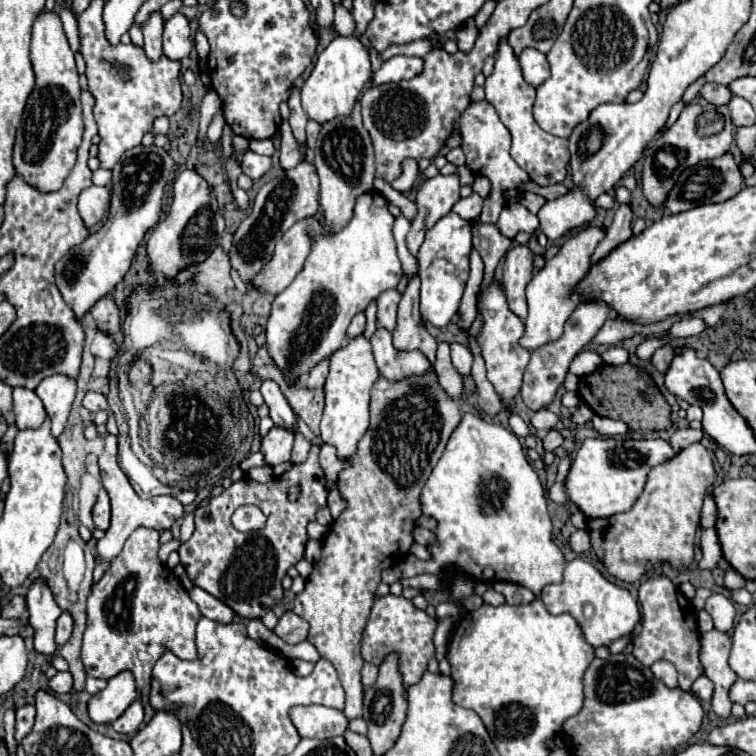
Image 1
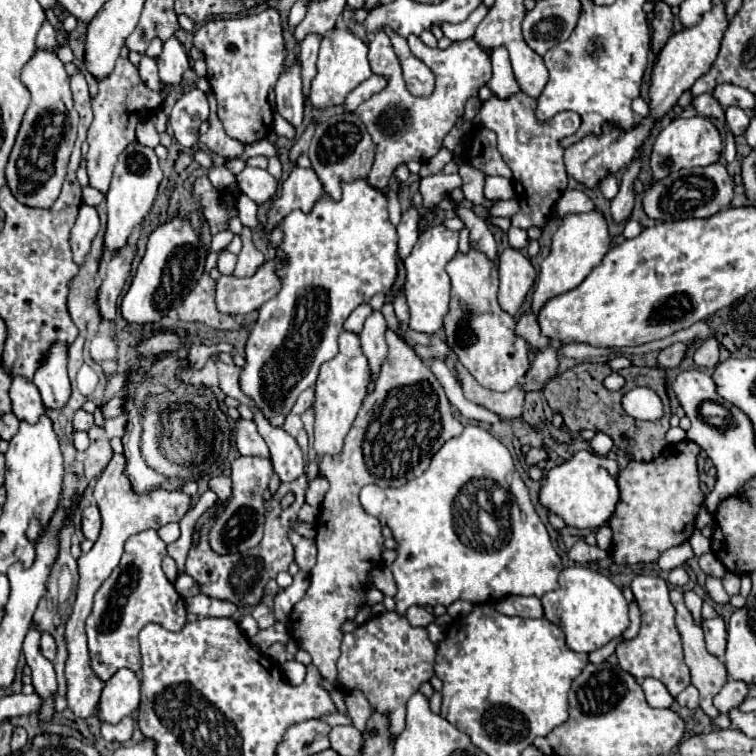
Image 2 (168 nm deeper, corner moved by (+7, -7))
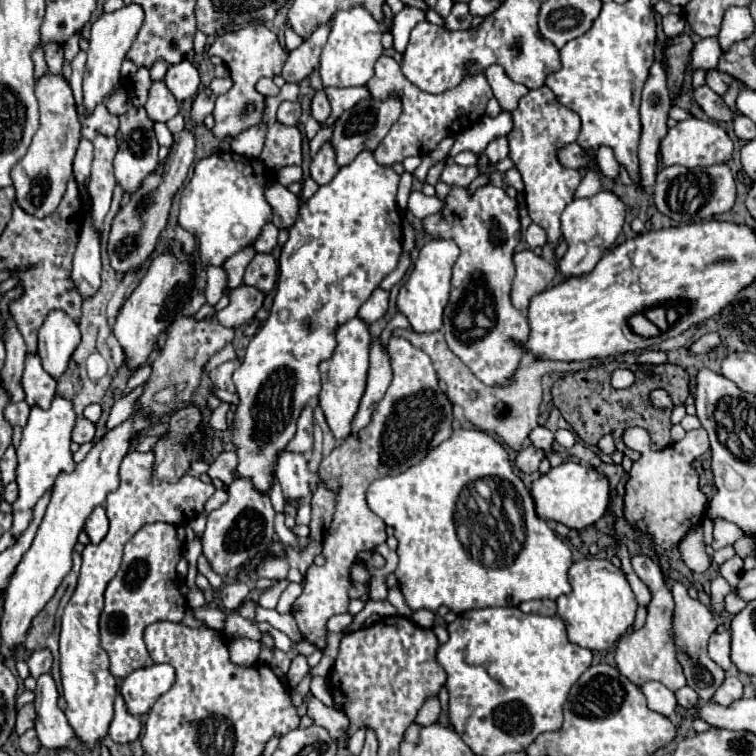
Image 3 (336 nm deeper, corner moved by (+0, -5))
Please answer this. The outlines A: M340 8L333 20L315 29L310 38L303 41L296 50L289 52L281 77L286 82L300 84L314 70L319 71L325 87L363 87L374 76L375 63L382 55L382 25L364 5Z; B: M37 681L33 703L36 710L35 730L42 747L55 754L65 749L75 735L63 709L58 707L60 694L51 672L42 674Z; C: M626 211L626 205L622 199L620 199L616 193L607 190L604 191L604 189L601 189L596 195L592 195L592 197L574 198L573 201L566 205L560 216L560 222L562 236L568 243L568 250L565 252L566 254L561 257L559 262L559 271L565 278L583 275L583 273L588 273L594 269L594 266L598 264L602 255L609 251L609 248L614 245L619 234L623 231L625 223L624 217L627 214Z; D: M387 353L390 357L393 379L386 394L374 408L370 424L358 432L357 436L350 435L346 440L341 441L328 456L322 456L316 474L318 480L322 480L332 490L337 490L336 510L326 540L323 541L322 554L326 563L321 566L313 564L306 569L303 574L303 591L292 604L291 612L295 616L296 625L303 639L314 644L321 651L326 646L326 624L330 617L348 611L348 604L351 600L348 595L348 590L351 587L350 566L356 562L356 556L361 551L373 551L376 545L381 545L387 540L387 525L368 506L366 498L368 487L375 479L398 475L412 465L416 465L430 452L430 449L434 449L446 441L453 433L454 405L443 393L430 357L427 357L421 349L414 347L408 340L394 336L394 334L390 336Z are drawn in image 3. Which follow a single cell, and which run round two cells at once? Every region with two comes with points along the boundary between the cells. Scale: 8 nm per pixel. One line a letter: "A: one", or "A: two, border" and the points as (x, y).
A: two, border (331, 22), (326, 42), (320, 51), (316, 69)
B: one
C: one
D: one

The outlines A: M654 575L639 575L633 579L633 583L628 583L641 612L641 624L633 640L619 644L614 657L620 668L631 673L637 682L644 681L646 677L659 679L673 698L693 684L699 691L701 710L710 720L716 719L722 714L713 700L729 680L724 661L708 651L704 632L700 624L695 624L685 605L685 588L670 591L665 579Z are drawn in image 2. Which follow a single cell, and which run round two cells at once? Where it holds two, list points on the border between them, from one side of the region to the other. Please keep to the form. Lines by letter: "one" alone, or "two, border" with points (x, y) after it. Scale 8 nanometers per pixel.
A: two, border (670, 591), (675, 625), (691, 683)

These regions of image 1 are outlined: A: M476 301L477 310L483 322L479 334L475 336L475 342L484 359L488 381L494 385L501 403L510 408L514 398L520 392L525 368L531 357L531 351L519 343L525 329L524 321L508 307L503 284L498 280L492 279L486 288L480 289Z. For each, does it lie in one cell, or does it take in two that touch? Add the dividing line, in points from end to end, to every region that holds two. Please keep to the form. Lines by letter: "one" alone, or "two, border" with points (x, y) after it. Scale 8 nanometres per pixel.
A: one

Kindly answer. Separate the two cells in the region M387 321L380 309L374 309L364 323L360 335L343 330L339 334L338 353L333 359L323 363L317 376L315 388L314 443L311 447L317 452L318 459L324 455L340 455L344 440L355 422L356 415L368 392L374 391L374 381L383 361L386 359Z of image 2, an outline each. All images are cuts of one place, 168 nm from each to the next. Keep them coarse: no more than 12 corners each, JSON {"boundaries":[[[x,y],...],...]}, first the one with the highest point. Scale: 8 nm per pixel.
{"boundaries":[[[381,310],[366,317],[361,348],[371,368],[374,391],[387,356],[387,321]],[[343,330],[314,386],[318,459],[340,455],[371,382]]]}

